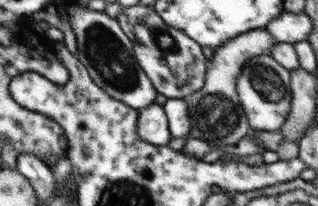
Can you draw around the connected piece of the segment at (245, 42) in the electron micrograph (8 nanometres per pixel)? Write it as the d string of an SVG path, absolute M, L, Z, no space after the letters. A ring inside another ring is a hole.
M254 29L228 40L214 51L212 59L207 63L203 87L185 98L193 110L191 130L188 132L190 137L205 139L216 148L228 147L237 144L251 130L247 116L240 107L235 82L251 57L269 55L275 43L276 38L267 29Z

